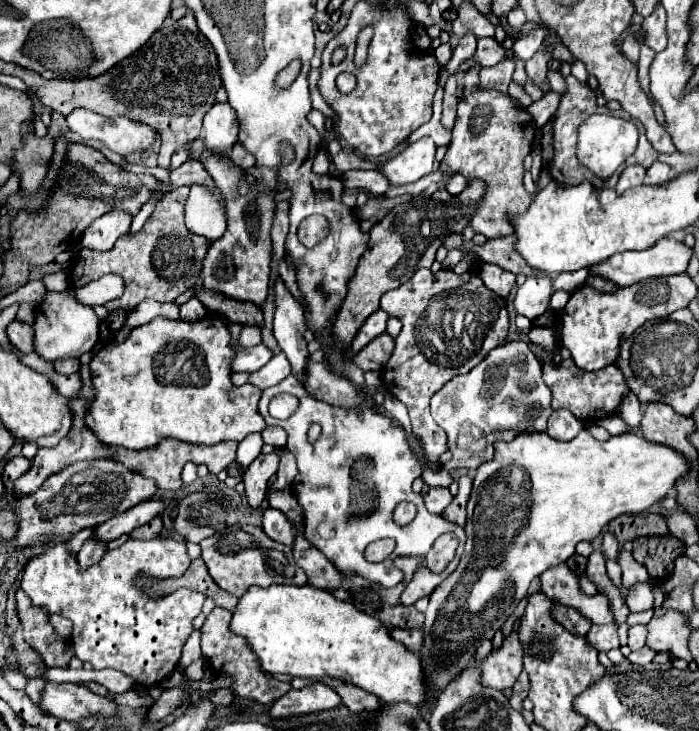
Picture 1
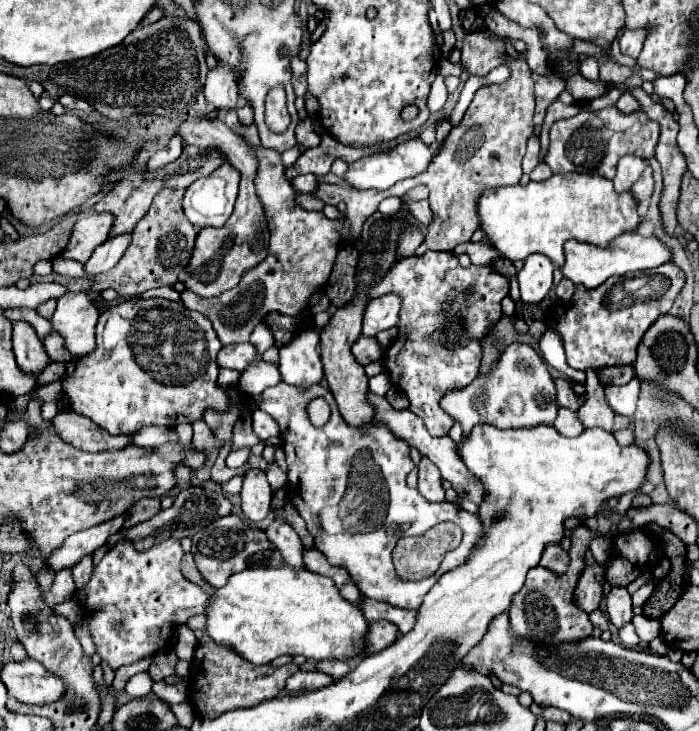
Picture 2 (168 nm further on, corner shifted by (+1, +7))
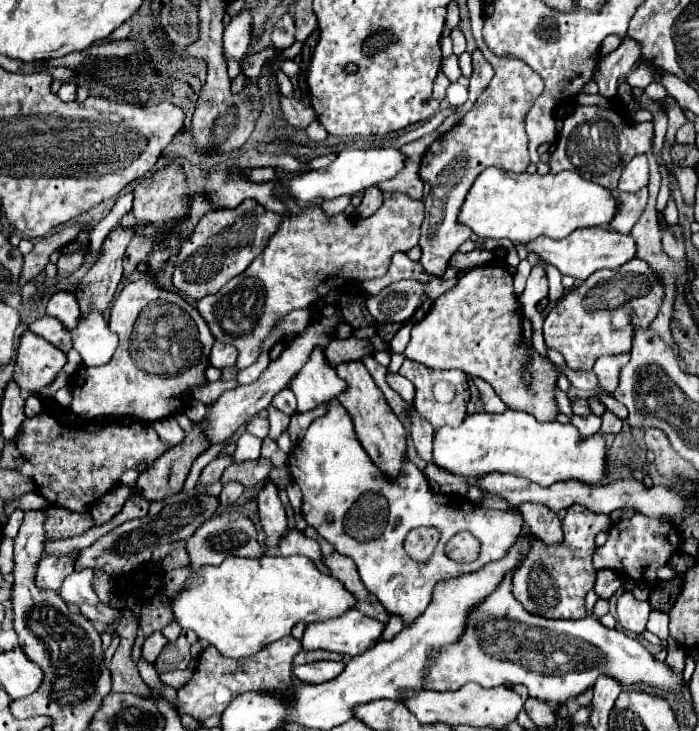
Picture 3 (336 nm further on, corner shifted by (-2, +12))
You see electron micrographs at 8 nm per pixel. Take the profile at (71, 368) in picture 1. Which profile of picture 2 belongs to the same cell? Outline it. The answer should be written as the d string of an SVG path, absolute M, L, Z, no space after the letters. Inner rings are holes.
M54 329L50 331L50 335L44 337L44 347L46 347L46 353L50 355L52 361L60 361L60 363L66 363L72 359L72 355L68 353L68 349L64 349L64 339L60 337L60 333L54 333Z

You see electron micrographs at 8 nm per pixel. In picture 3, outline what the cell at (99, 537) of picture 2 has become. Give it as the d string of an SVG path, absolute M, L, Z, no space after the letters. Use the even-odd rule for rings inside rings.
M45 554L39 562L35 582L39 584L39 588L59 590L63 578L69 576L71 572L73 572L73 554L61 554L61 556Z

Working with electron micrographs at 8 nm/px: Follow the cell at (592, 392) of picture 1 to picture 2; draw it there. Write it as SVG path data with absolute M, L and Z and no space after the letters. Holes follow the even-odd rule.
M556 379L556 389L558 389L558 407L566 407L566 409L572 409L572 411L578 411L580 405L584 403L584 395L576 395L568 381Z

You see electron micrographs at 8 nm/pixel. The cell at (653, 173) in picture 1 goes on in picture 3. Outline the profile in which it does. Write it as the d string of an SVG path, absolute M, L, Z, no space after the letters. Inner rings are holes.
M647 186L641 188L639 192L633 192L633 194L619 194L619 202L621 202L621 208L619 212L615 214L615 220L611 222L611 228L617 230L617 232L631 232L633 224L639 220L645 204L647 204L647 198L649 198L649 190Z

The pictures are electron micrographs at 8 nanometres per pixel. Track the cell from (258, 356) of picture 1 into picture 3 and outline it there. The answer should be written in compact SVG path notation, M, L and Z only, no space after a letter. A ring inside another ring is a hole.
M215 342L211 356L209 356L209 364L215 368L227 368L227 366L235 366L237 362L237 350L231 344L223 344L223 342Z

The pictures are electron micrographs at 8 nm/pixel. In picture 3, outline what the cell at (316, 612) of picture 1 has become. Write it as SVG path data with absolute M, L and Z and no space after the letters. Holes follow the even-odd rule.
M261 556L261 558L227 558L219 566L207 566L203 572L197 572L185 588L175 596L173 600L173 614L175 620L181 624L181 628L193 630L199 638L213 644L221 656L227 658L245 658L253 656L271 642L289 636L291 630L297 626L297 622L303 622L305 626L313 622L325 622L331 618L339 618L355 608L355 596L345 590L341 580L335 580L333 576L327 576L311 564L305 556Z

